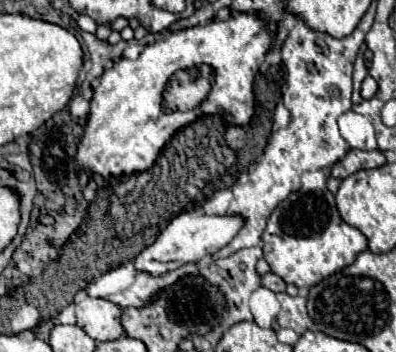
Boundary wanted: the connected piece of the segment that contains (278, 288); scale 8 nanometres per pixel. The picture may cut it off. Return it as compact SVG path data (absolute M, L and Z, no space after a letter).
M275 273L263 275L263 277L261 277L261 285L267 287L267 289L271 289L271 291L275 291L275 293L285 291L285 281L283 281L279 275L275 275Z

